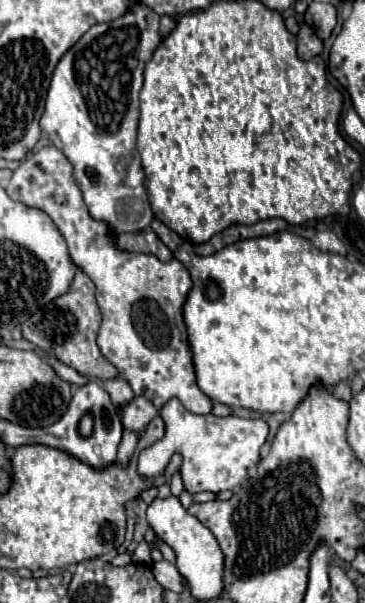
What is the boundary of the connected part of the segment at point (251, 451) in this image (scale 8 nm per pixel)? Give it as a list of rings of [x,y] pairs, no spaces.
[[[179,399],[167,401],[161,407],[159,415],[165,421],[165,437],[141,451],[137,471],[139,471],[141,477],[159,477],[159,473],[163,473],[163,469],[167,467],[171,455],[179,453],[183,457],[183,465],[181,465],[183,485],[191,495],[195,495],[199,491],[219,493],[219,491],[233,489],[235,485],[239,485],[249,475],[247,471],[253,469],[259,463],[259,459],[261,459],[259,451],[261,451],[261,447],[263,447],[263,443],[267,441],[267,435],[269,435],[269,425],[263,419],[241,419],[241,417],[235,417],[235,415],[217,417],[217,415],[211,415],[211,413],[209,415],[193,415],[191,411],[187,411],[183,407],[183,403]]]

